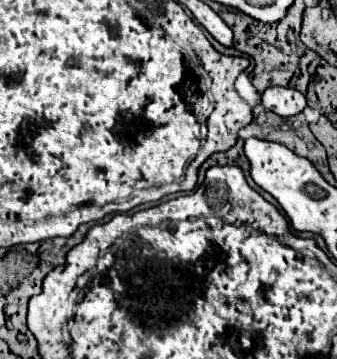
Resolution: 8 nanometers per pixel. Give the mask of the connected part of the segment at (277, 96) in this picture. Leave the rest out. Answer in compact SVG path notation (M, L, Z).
M268 87L262 93L262 105L282 117L292 117L306 107L306 97L290 87Z

